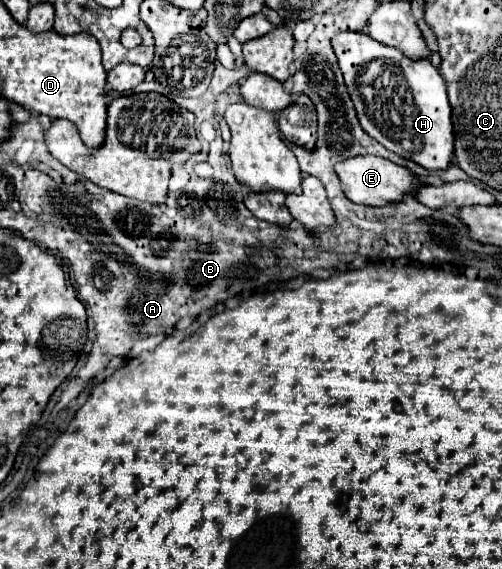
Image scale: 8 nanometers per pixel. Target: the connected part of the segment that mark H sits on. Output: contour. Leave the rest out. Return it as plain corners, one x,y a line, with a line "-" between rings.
341,31
333,39
347,91
365,133
385,149
413,159
425,169
445,169
453,155
451,107
445,81
429,59
409,59
395,47
377,43
363,31

